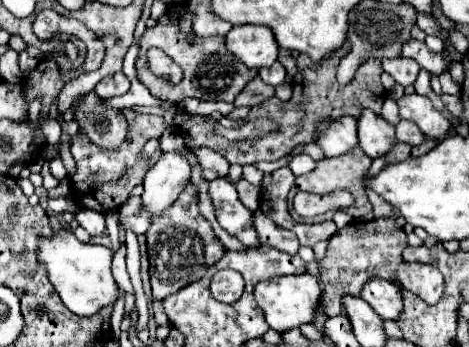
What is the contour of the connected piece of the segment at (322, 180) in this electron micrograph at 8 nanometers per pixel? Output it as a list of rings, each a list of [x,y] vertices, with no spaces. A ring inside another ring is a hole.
[[[360,147],[352,149],[352,151],[346,153],[346,155],[328,157],[328,159],[318,161],[318,167],[316,167],[312,173],[306,173],[306,175],[302,175],[302,177],[296,177],[296,183],[292,186],[287,199],[290,213],[294,214],[295,220],[302,221],[293,209],[293,199],[299,191],[308,191],[308,193],[320,193],[320,195],[324,195],[324,193],[330,193],[330,191],[342,187],[342,189],[350,189],[350,193],[354,195],[354,205],[350,207],[352,217],[354,217],[354,219],[360,219],[360,217],[368,215],[368,213],[372,211],[372,205],[370,205],[370,201],[368,201],[368,197],[366,197],[366,193],[364,193],[364,183],[362,183],[362,179],[366,177],[370,165],[372,165],[372,159],[370,159]]]

